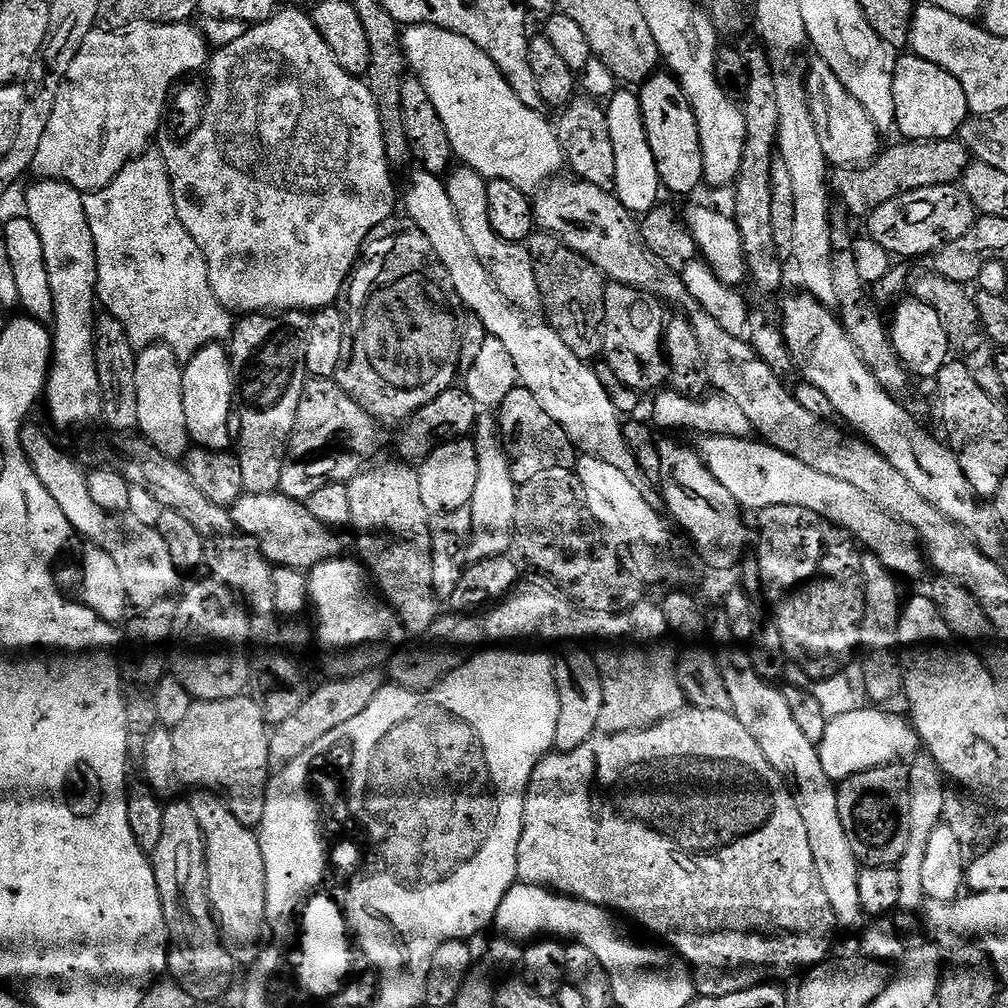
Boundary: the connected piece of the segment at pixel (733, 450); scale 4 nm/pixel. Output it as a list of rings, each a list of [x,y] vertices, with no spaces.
[[[705,435],[700,440],[702,441],[700,448],[698,447],[698,455],[708,465],[712,477],[722,482],[726,490],[730,490],[730,494],[741,509],[763,510],[771,508],[774,504],[796,504],[810,512],[817,512],[819,516],[832,521],[833,524],[840,525],[857,541],[873,543],[871,551],[878,554],[880,563],[887,566],[889,572],[901,574],[900,572],[908,572],[915,566],[914,549],[899,548],[896,544],[884,548],[883,542],[876,540],[876,520],[872,515],[877,515],[878,509],[869,496],[862,494],[862,490],[854,490],[850,482],[838,482],[838,478],[830,478],[830,474],[818,474],[818,470],[810,470],[806,462],[798,462],[798,458],[778,450],[770,443],[761,442],[759,439],[756,439],[757,441],[744,439]]]

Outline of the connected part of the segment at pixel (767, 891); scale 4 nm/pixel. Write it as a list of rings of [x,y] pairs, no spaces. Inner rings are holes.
[[[685,707],[659,724],[640,731],[601,735],[595,741],[596,749],[589,760],[588,744],[578,746],[578,750],[567,754],[545,756],[536,765],[532,777],[526,781],[522,809],[524,825],[520,828],[520,840],[515,841],[516,874],[525,884],[547,886],[561,894],[571,894],[587,904],[599,904],[605,910],[621,912],[637,920],[646,931],[657,932],[665,940],[663,943],[677,957],[683,958],[689,969],[694,970],[696,991],[700,996],[725,996],[769,979],[768,944],[773,948],[772,960],[776,964],[793,964],[803,969],[821,963],[826,956],[824,947],[832,936],[832,928],[837,927],[837,922],[834,910],[830,910],[830,898],[826,898],[826,890],[822,890],[814,854],[810,854],[806,822],[802,822],[793,789],[768,761],[766,754],[762,754],[762,746],[754,742],[750,730],[746,730],[746,726],[742,726],[742,722],[738,722],[731,711],[704,707]]]

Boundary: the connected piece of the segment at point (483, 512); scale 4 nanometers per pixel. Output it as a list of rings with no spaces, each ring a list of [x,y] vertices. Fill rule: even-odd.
[[[481,415],[474,429],[474,443],[478,464],[478,486],[470,503],[472,524],[471,537],[466,548],[466,556],[472,560],[482,560],[486,556],[505,555],[510,546],[511,534],[517,522],[517,481],[513,467],[502,447],[502,437],[495,419]]]

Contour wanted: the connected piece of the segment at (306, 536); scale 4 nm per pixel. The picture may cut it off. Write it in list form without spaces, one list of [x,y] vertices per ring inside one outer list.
[[[261,492],[244,494],[230,508],[230,520],[241,533],[252,536],[260,544],[265,558],[273,565],[285,564],[288,568],[312,569],[323,560],[341,555],[340,540],[329,525],[318,522],[310,514],[307,503],[288,496]]]

